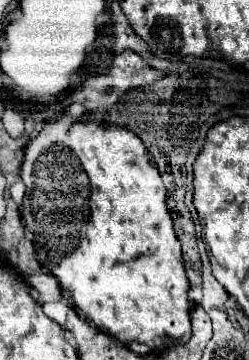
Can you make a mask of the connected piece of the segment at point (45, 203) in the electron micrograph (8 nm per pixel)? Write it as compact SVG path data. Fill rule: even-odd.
M61 118L57 122L45 124L43 130L39 132L37 138L33 138L25 150L25 160L21 166L21 178L27 186L25 198L23 198L23 218L27 230L33 234L33 246L39 256L39 262L59 280L59 284L69 290L73 296L75 308L91 320L101 332L109 334L111 338L117 338L121 344L131 344L131 342L143 342L143 344L161 344L161 338L169 338L167 342L171 344L181 344L191 338L191 302L187 298L189 292L189 278L185 274L183 266L183 256L181 256L181 246L173 230L173 220L165 204L165 186L161 182L161 176L151 164L151 156L139 136L127 128L117 128L117 126L97 126L97 124L73 124L71 118Z

